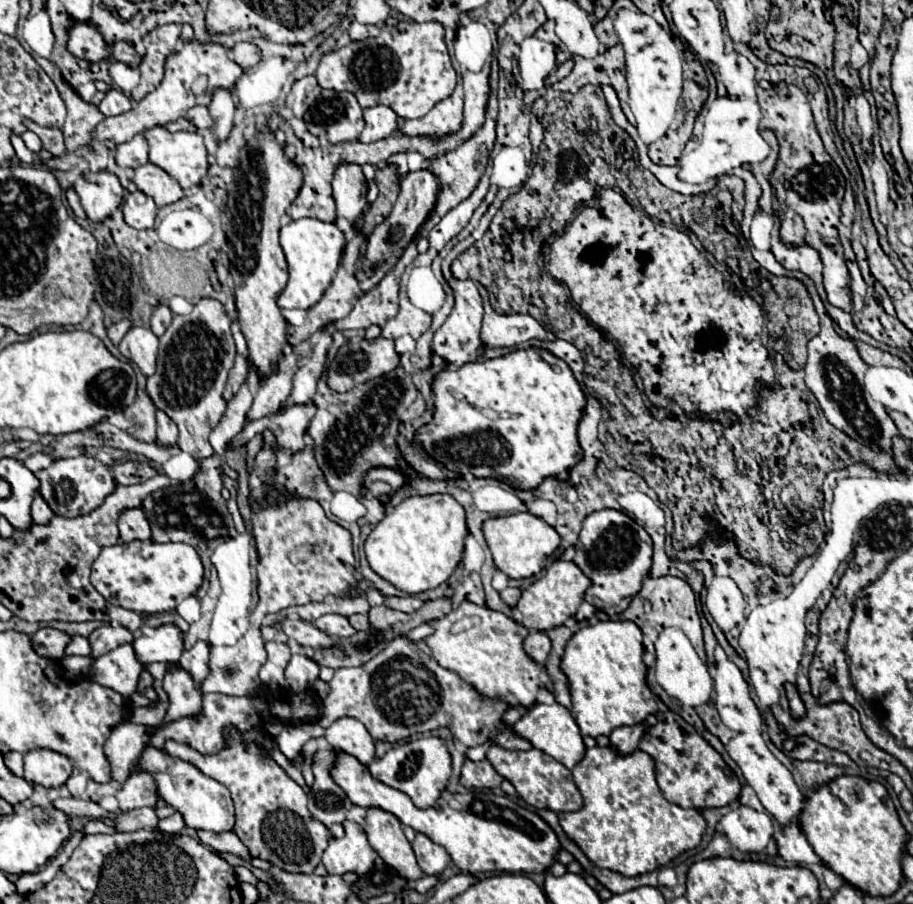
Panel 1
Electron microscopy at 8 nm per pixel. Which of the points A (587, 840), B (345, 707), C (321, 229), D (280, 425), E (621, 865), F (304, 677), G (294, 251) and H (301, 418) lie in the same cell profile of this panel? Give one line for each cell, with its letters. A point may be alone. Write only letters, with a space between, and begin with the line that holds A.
A E
B
C G
D H
F

